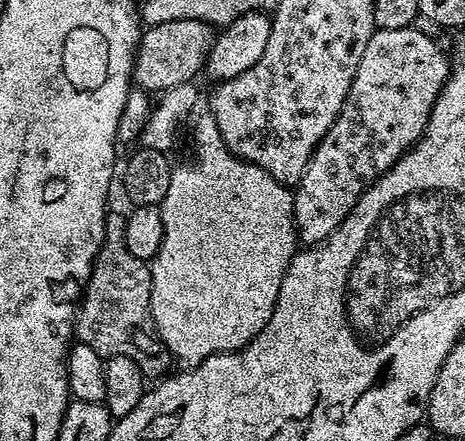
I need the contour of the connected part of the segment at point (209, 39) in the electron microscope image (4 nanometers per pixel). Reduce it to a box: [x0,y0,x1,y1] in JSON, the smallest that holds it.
[135,19,215,92]

